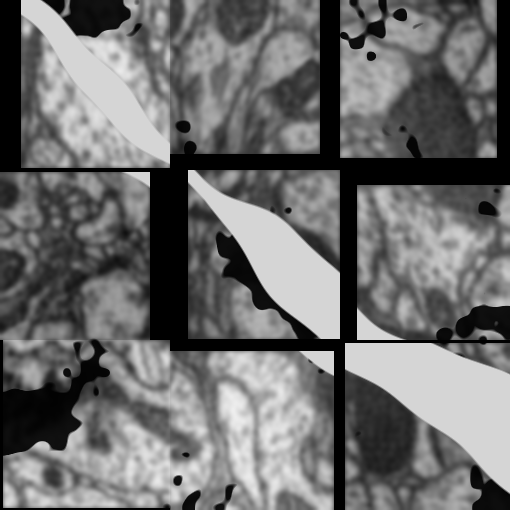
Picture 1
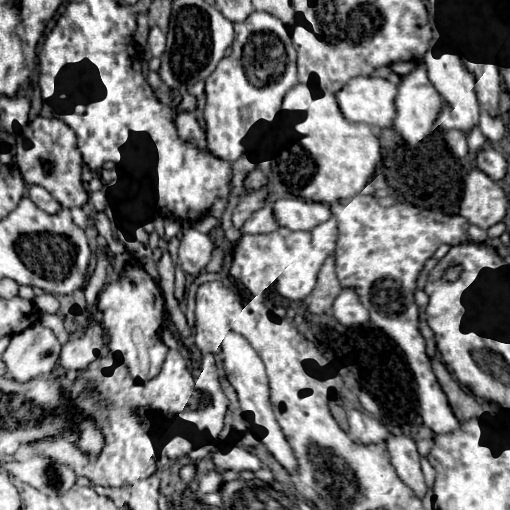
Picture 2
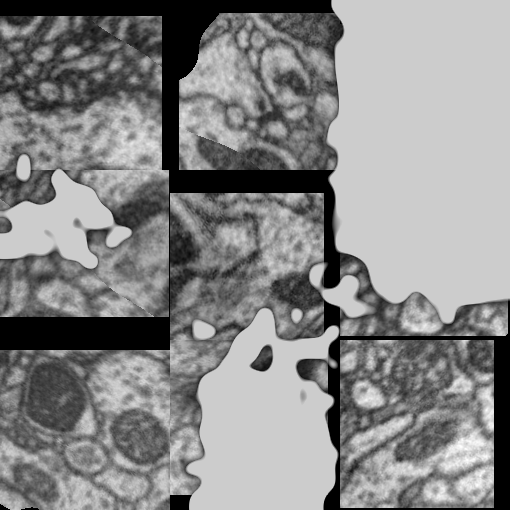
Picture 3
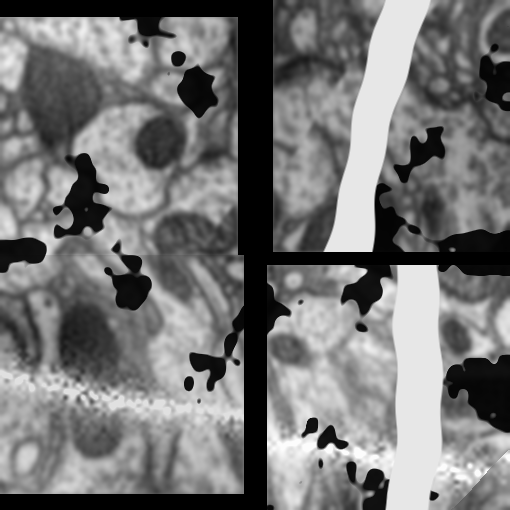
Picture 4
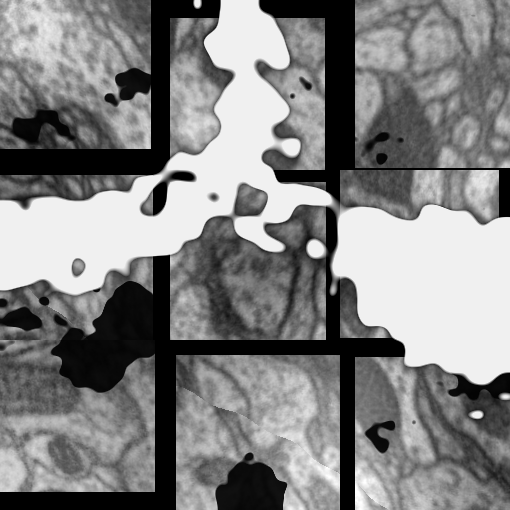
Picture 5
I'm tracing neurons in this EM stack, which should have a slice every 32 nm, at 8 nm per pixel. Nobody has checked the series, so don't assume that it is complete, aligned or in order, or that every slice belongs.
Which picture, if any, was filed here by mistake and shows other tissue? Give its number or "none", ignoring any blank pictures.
none

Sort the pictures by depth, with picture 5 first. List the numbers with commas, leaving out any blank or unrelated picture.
5, 4, 3, 2, 1

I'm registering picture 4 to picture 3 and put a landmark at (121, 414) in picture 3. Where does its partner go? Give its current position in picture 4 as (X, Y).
(277, 206)

